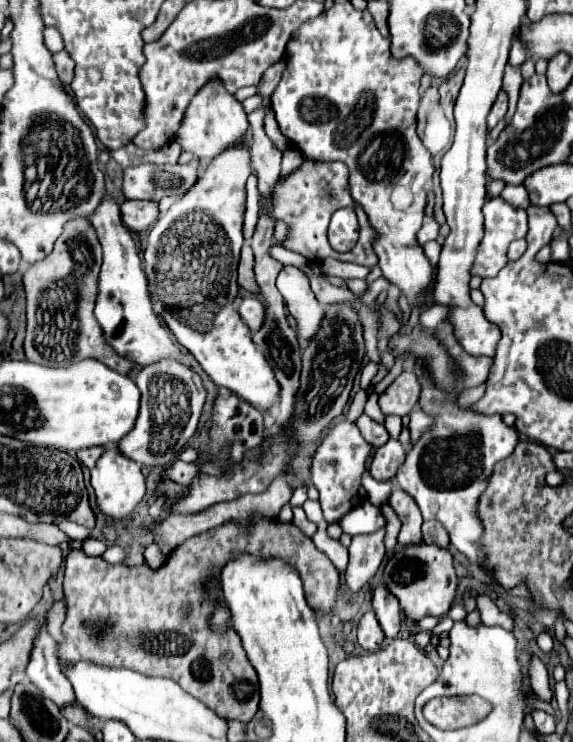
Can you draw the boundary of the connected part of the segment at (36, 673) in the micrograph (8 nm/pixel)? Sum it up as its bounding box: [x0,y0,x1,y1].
[26,629,76,709]

